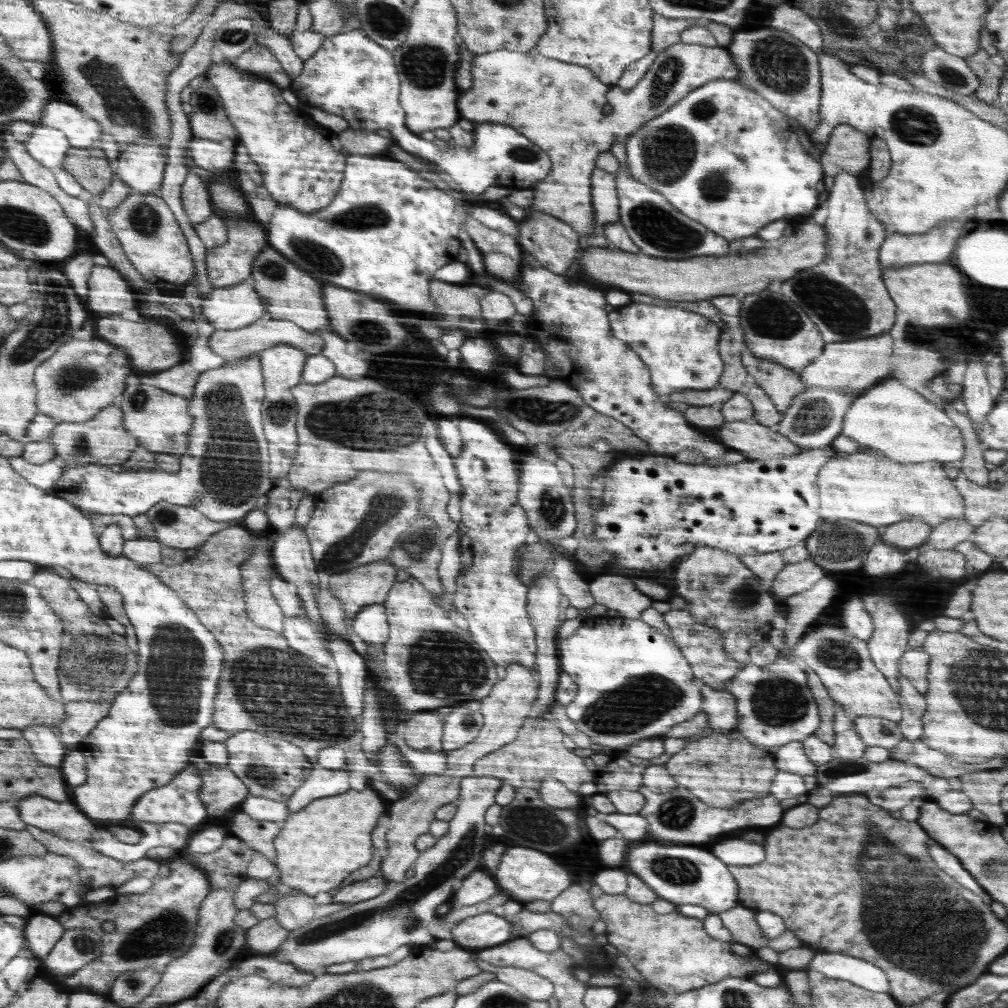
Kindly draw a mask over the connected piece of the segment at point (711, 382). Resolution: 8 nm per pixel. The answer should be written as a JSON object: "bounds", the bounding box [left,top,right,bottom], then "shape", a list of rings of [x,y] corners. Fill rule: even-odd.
{"bounds":[608,302,724,396],"shape":[[[630,302],[628,305],[610,312],[608,319],[614,337],[620,336],[620,340],[630,350],[636,350],[635,353],[645,361],[646,368],[652,374],[654,392],[657,392],[659,396],[667,396],[674,391],[693,391],[694,389],[701,391],[719,386],[724,370],[718,347],[722,330],[718,325],[706,319],[706,316],[700,316],[698,312],[684,311],[682,308],[666,308],[656,304]]]}

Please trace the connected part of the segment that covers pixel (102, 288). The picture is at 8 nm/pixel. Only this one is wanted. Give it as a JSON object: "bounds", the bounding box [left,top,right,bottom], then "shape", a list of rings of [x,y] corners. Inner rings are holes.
{"bounds":[87,265,134,314],"shape":[[[94,265],[88,281],[87,307],[106,314],[134,309],[132,290],[122,275],[112,267]]]}

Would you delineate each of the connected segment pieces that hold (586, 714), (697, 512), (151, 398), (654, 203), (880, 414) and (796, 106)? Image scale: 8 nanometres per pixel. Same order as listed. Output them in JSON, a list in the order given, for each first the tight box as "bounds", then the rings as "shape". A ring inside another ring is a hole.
[{"bounds":[557,616,705,750],"shape":[[[586,616],[570,638],[558,639],[557,646],[561,670],[568,672],[578,684],[578,694],[574,696],[574,702],[566,706],[566,714],[570,720],[578,722],[576,728],[584,732],[592,742],[626,750],[624,746],[638,744],[640,740],[660,734],[660,738],[665,737],[673,726],[690,720],[702,711],[701,688],[705,682],[693,675],[681,648],[653,625],[646,624],[646,621]]]},{"bounds":[597,445,834,569],"shape":[[[828,445],[822,450],[814,448],[798,456],[774,459],[774,462],[752,460],[730,466],[686,464],[672,456],[656,454],[642,458],[619,458],[608,470],[612,480],[606,484],[606,492],[602,494],[604,506],[598,510],[597,535],[605,548],[614,553],[613,562],[629,569],[672,567],[679,557],[676,548],[686,542],[703,544],[739,556],[783,551],[804,543],[823,521],[819,515],[818,485],[815,482],[818,468],[832,457],[834,450]]]},{"bounds":[116,384,193,456],"shape":[[[144,384],[131,385],[116,399],[124,413],[125,428],[137,437],[138,445],[150,450],[154,454],[165,453],[182,456],[189,448],[189,432],[193,430],[193,416],[189,411],[189,399],[172,394],[154,386]]]},{"bounds":[611,141,728,260],"shape":[[[614,141],[611,149],[619,160],[619,169],[614,173],[617,179],[617,192],[620,196],[620,222],[625,225],[626,232],[640,246],[641,253],[666,260],[682,260],[694,256],[726,256],[728,242],[722,236],[708,230],[676,210],[657,189],[642,184],[631,176],[627,170],[628,160],[625,157],[625,146]]]},{"bounds":[841,376,966,464],"shape":[[[890,376],[854,399],[844,415],[841,434],[898,462],[957,464],[966,452],[960,429],[954,421],[940,408],[926,402],[913,388]]]},{"bounds":[726,28,821,134],"shape":[[[776,28],[736,32],[726,49],[740,69],[735,78],[740,86],[756,90],[807,134],[817,128],[821,97],[821,70],[817,52],[791,34]]]}]

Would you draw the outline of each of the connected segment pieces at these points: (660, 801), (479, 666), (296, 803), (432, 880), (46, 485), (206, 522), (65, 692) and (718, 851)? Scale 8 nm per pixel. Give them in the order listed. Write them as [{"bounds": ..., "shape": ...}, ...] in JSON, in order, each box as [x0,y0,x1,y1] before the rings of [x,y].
[{"bounds":[638,786,782,844],"shape":[[[646,786],[640,788],[640,792],[646,798],[644,808],[638,812],[648,820],[647,838],[660,842],[674,842],[674,844],[700,844],[712,840],[716,834],[730,832],[734,828],[746,828],[746,826],[772,826],[780,822],[782,818],[782,808],[780,800],[774,796],[764,796],[764,798],[752,798],[744,800],[736,808],[714,808],[702,804],[694,794],[690,794],[685,787],[674,788],[666,794],[654,794]]]},{"bounds":[382,530,498,724],"shape":[[[456,530],[445,540],[440,577],[446,592],[442,596],[429,590],[414,577],[404,582],[395,581],[383,605],[389,624],[389,637],[383,644],[382,659],[387,672],[389,692],[395,698],[399,711],[397,720],[403,724],[413,715],[440,706],[458,707],[460,702],[481,701],[492,694],[498,682],[496,666],[489,653],[472,640],[468,630],[454,626],[442,602],[457,591],[457,575],[461,572],[461,539]]]},{"bounds":[286,761,353,815],"shape":[[[349,761],[345,768],[336,770],[315,766],[302,787],[298,788],[286,801],[288,813],[292,815],[300,811],[318,798],[338,796],[348,792],[348,788],[350,788],[348,778],[350,778],[352,769],[353,765]]]},{"bounds":[270,776,505,972],"shape":[[[469,776],[461,780],[460,796],[456,802],[456,815],[448,822],[449,831],[437,838],[434,846],[425,852],[420,852],[416,863],[413,864],[415,875],[405,878],[402,882],[390,882],[388,888],[367,901],[349,905],[334,914],[317,918],[314,921],[288,932],[288,939],[284,940],[270,956],[280,958],[282,961],[297,966],[304,972],[319,972],[331,964],[344,961],[362,960],[366,957],[389,955],[398,947],[411,945],[416,949],[433,946],[436,938],[429,933],[429,926],[436,917],[436,907],[452,897],[453,891],[460,888],[462,881],[471,872],[480,866],[482,850],[486,846],[484,842],[484,812],[497,803],[497,792],[505,784],[499,778],[493,776]]]},{"bounds":[8,456,64,490],"shape":[[[12,456],[8,460],[12,467],[21,473],[30,484],[45,490],[51,489],[63,473],[64,462],[56,457],[44,464],[30,464],[18,456]]]},{"bounds":[145,501,232,550],"shape":[[[162,501],[154,507],[150,507],[148,512],[145,512],[154,525],[155,534],[153,538],[160,544],[169,546],[170,548],[178,548],[180,550],[188,550],[196,548],[208,542],[214,534],[224,531],[225,528],[232,524],[214,521],[207,517],[205,513],[201,513],[194,507],[185,507],[182,505],[172,504],[168,501]]]},{"bounds":[30,567,140,704],"shape":[[[42,567],[30,582],[40,590],[41,596],[45,597],[63,622],[64,634],[58,663],[60,691],[57,698],[64,704],[80,700],[115,700],[140,670],[140,657],[121,635],[110,633],[105,617],[96,616],[89,605],[80,599],[80,594],[70,587],[68,578],[64,578],[57,569]]]},{"bounds":[712,838,764,864],"shape":[[[740,838],[724,840],[714,846],[712,854],[722,863],[730,864],[760,864],[764,860],[764,846],[744,842]]]}]

